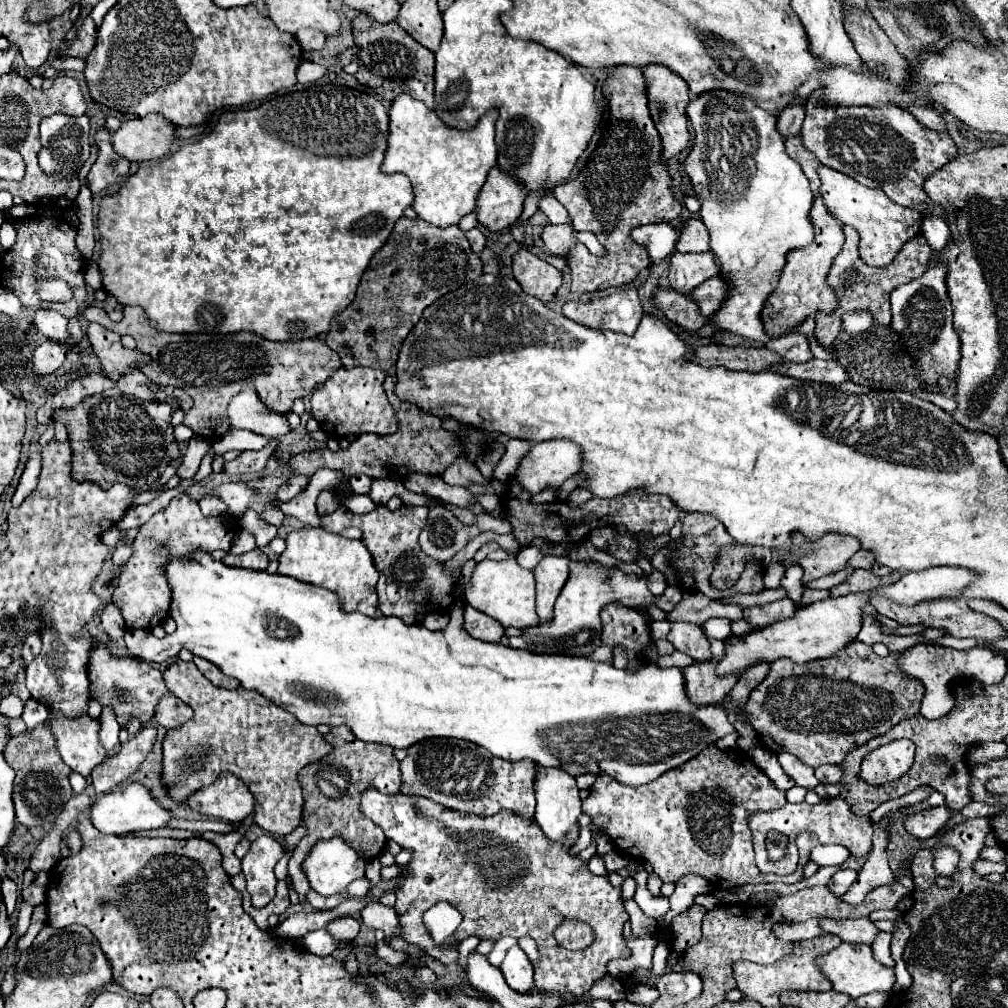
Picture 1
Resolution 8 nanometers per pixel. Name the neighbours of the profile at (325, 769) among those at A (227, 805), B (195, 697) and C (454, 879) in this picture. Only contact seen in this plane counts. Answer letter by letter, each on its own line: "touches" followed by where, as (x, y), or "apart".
A: apart
B: touches (306, 766)
C: touches (367, 815)

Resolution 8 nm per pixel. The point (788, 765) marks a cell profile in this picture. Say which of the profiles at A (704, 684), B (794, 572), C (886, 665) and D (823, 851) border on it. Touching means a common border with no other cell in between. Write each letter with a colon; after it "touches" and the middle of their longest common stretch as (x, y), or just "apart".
A: apart
B: apart
C: touches (797, 758)
D: apart

